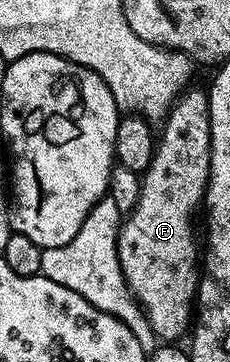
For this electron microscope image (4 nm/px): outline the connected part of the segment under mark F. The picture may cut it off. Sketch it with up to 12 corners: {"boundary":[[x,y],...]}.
{"boundary":[[208,92],[176,99],[117,257],[156,340],[193,323]]}

